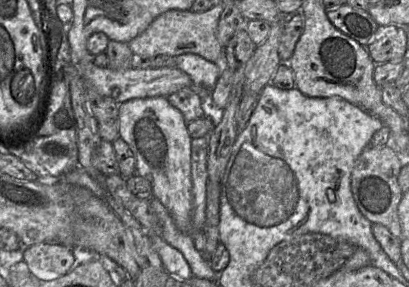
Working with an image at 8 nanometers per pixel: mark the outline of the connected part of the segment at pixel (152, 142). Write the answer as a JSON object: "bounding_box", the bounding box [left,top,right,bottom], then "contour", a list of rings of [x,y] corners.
{"bounding_box":[119,96,205,252],"contour":[[[163,96],[127,100],[119,104],[119,136],[133,153],[135,174],[150,183],[152,195],[167,209],[176,227],[191,235],[195,249],[203,252],[205,234],[195,230],[192,222],[191,137],[181,112]]]}

